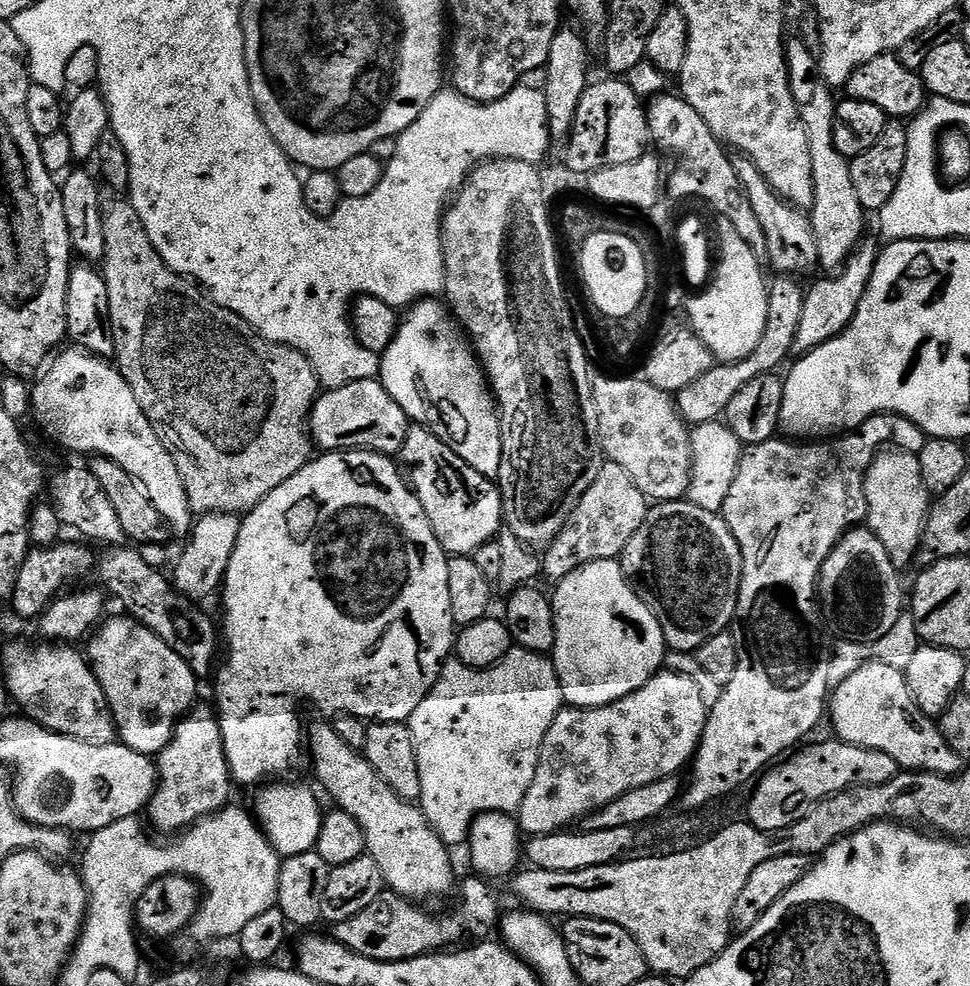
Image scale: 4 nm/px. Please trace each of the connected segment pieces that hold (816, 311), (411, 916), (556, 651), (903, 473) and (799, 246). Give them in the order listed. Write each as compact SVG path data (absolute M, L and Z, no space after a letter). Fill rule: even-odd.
M869 238L861 239L850 258L844 263L843 268L835 274L825 275L825 280L817 282L813 288L809 287L804 293L802 302L802 319L798 325L798 334L794 337L793 353L797 357L813 352L818 346L830 342L836 336L841 336L850 326L858 306L862 302L862 294L866 294L866 286L874 274L876 260L881 254L881 249Z
M472 874L469 880L461 879L458 884L460 897L449 912L435 916L427 912L427 907L408 900L391 890L385 890L381 896L374 898L366 910L354 914L354 918L346 918L346 922L338 922L334 926L334 938L342 942L342 946L350 946L358 954L375 960L409 960L426 956L430 952L451 949L459 945L463 936L472 938L488 938L499 925L502 915L500 900L492 893L487 879L479 874Z
M616 560L590 562L559 581L555 588L556 596L554 592L551 602L556 623L556 645L551 650L550 659L556 666L565 705L601 708L610 702L618 702L618 698L626 698L626 694L634 694L634 690L646 686L646 682L665 667L666 645L662 626L628 583Z
M903 450L877 452L864 475L864 493L868 507L867 527L871 528L878 542L886 546L890 562L894 562L897 570L904 570L908 563L911 565L915 561L916 553L920 551L920 539L930 507L930 493L926 490L926 482L922 482L919 455Z
M739 154L733 155L732 165L734 174L738 174L738 182L742 182L750 207L754 209L754 218L762 222L762 231L766 234L767 263L772 264L773 273L800 278L803 277L803 272L817 271L820 259L811 215L805 209L795 208L781 198L770 186L770 182L762 178L758 166L754 166L750 158Z

